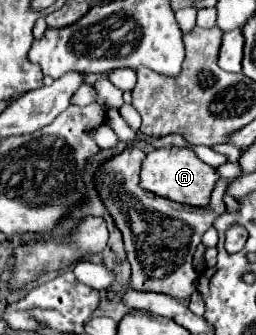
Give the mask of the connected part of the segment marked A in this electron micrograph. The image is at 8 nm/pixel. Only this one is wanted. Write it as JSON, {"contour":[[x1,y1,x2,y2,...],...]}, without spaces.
{"contour":[[157,148,149,152,141,166,141,186,157,196,189,204,189,206,205,206,209,204,209,196,213,192,213,184,217,182,217,172,209,164,201,162,195,152,187,148]]}

